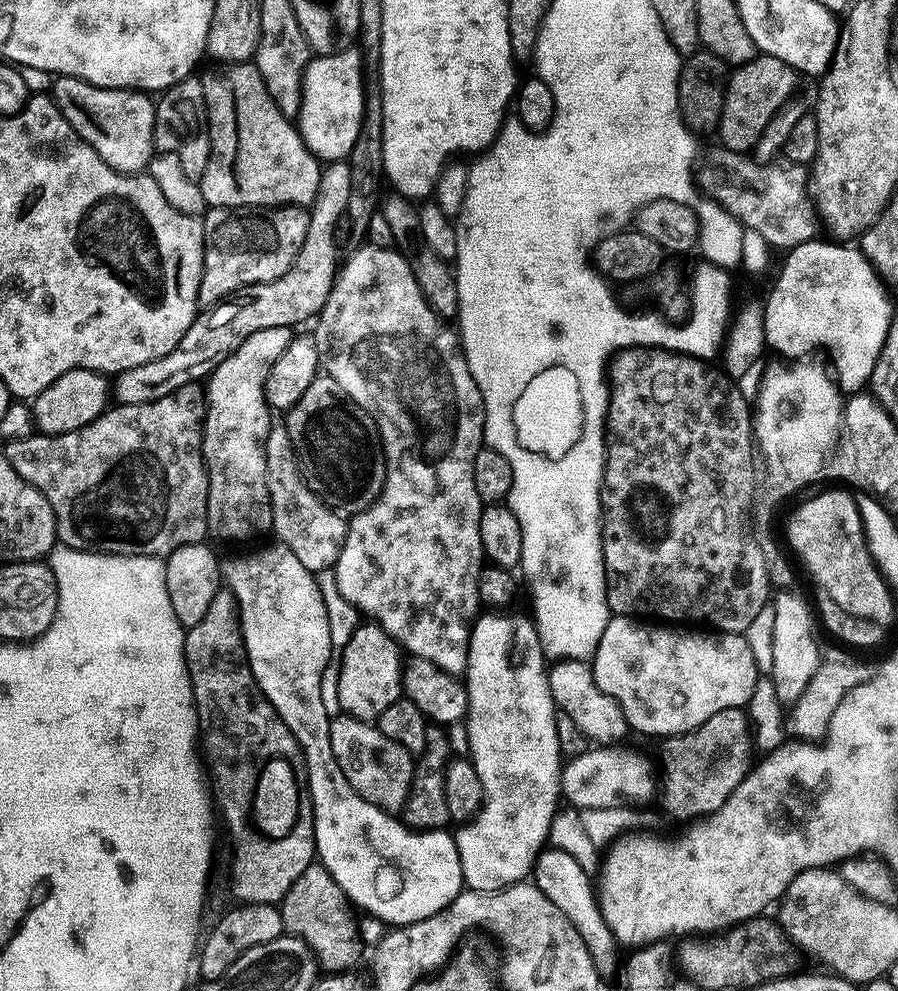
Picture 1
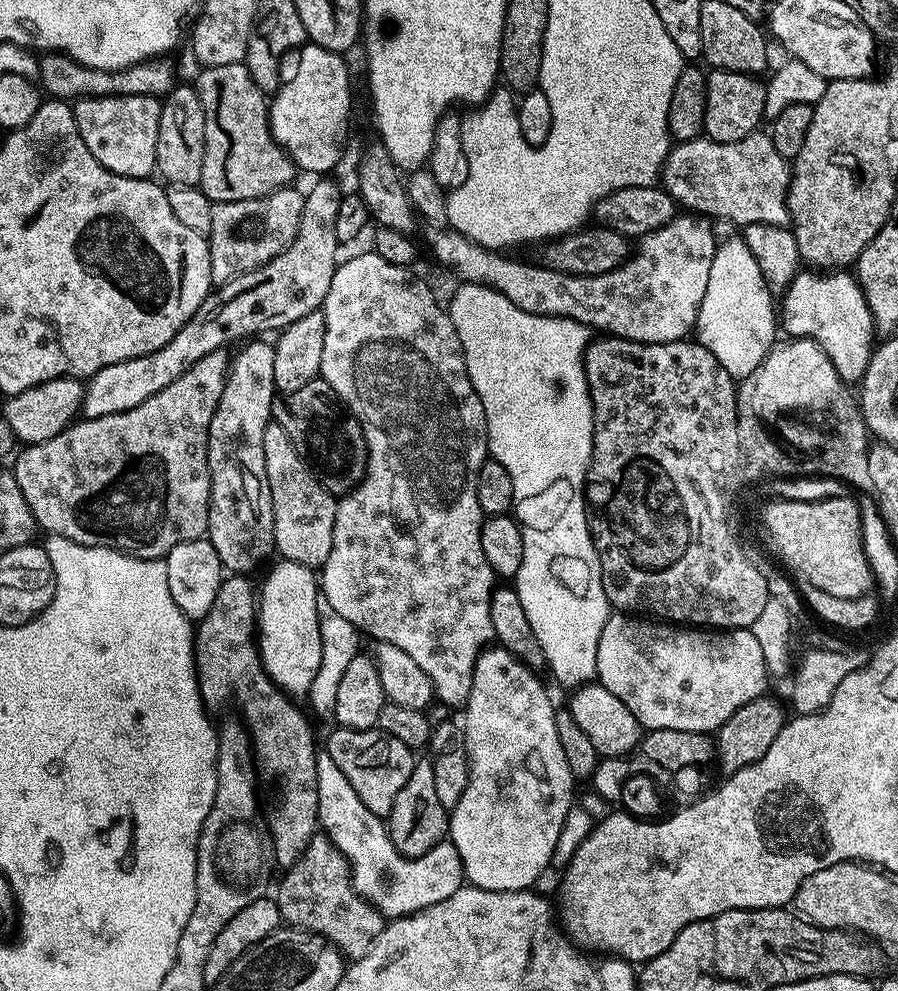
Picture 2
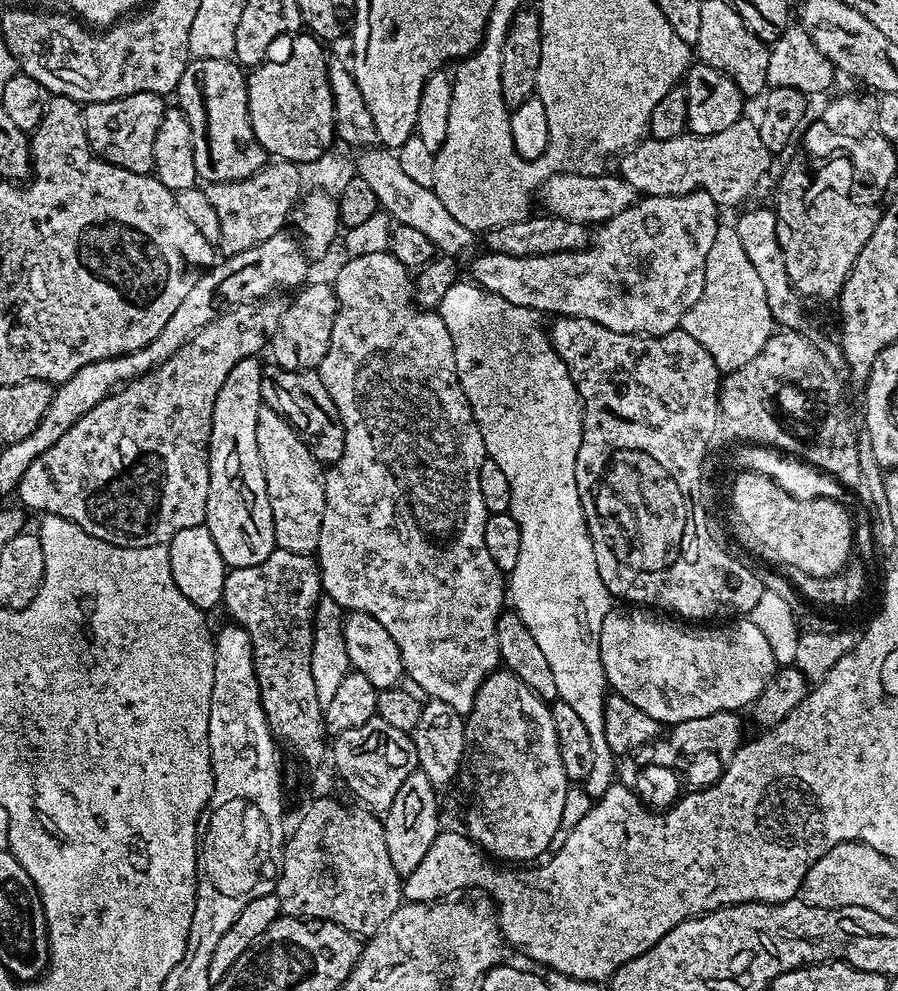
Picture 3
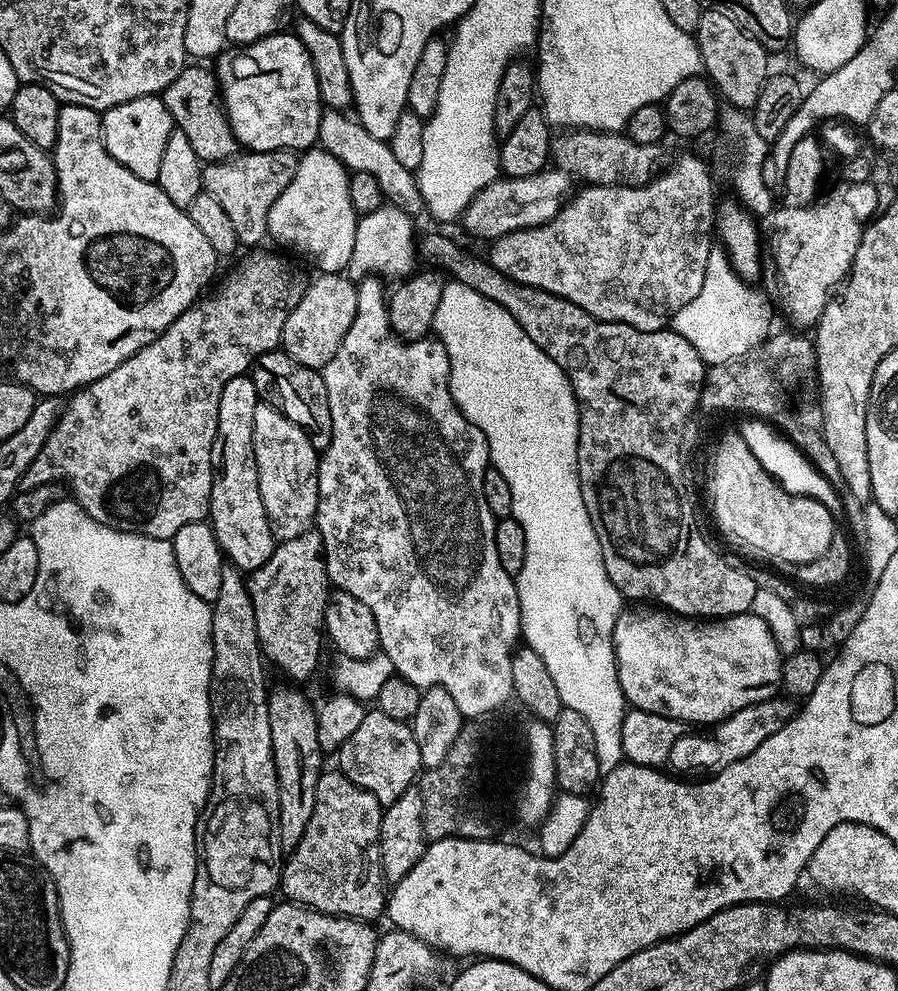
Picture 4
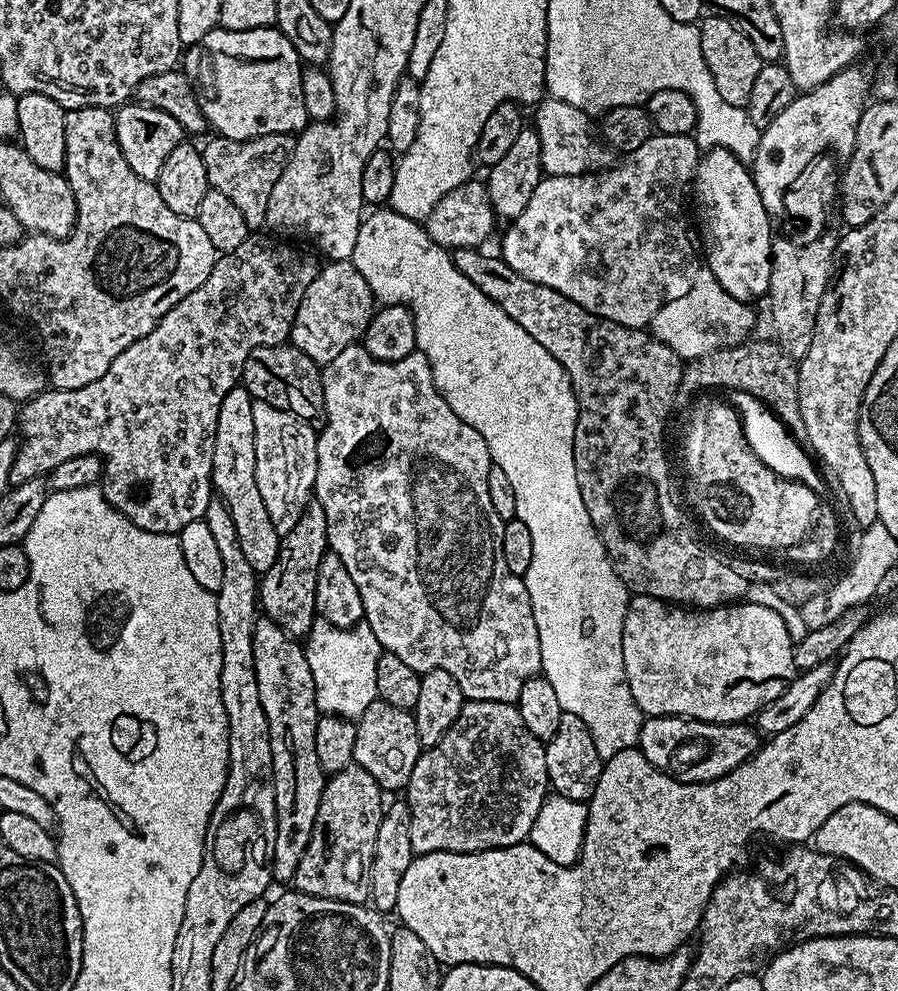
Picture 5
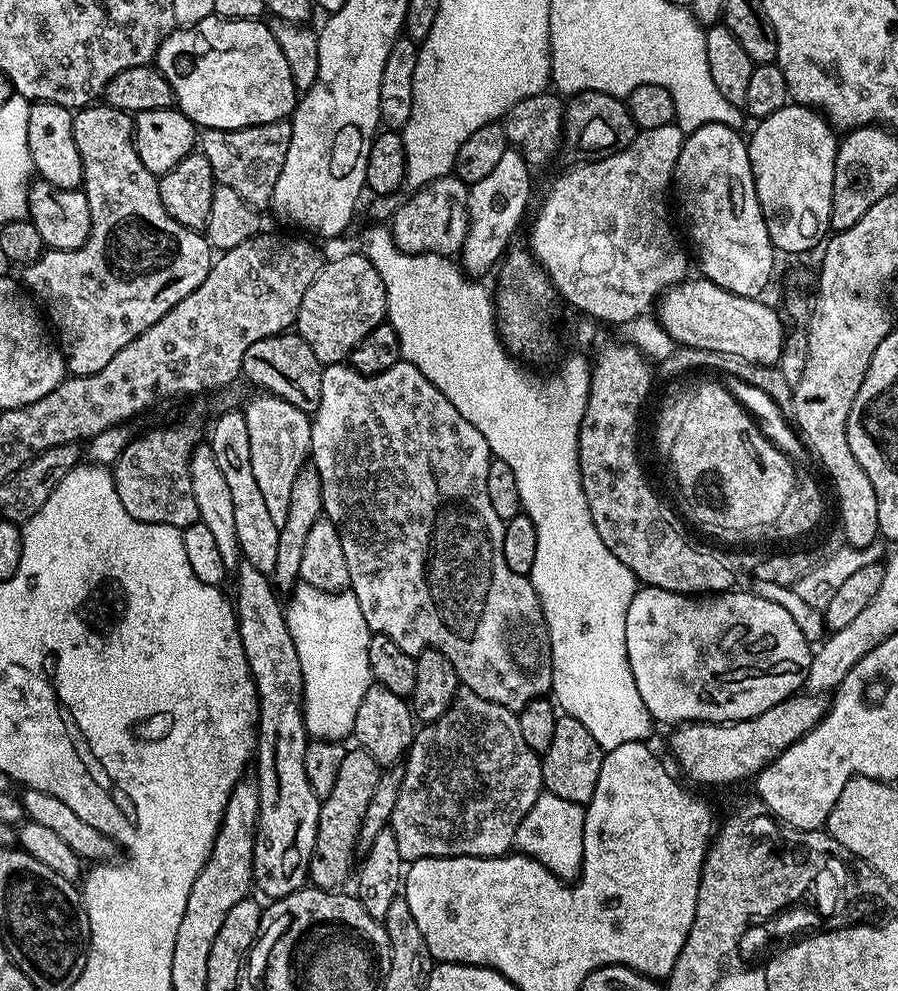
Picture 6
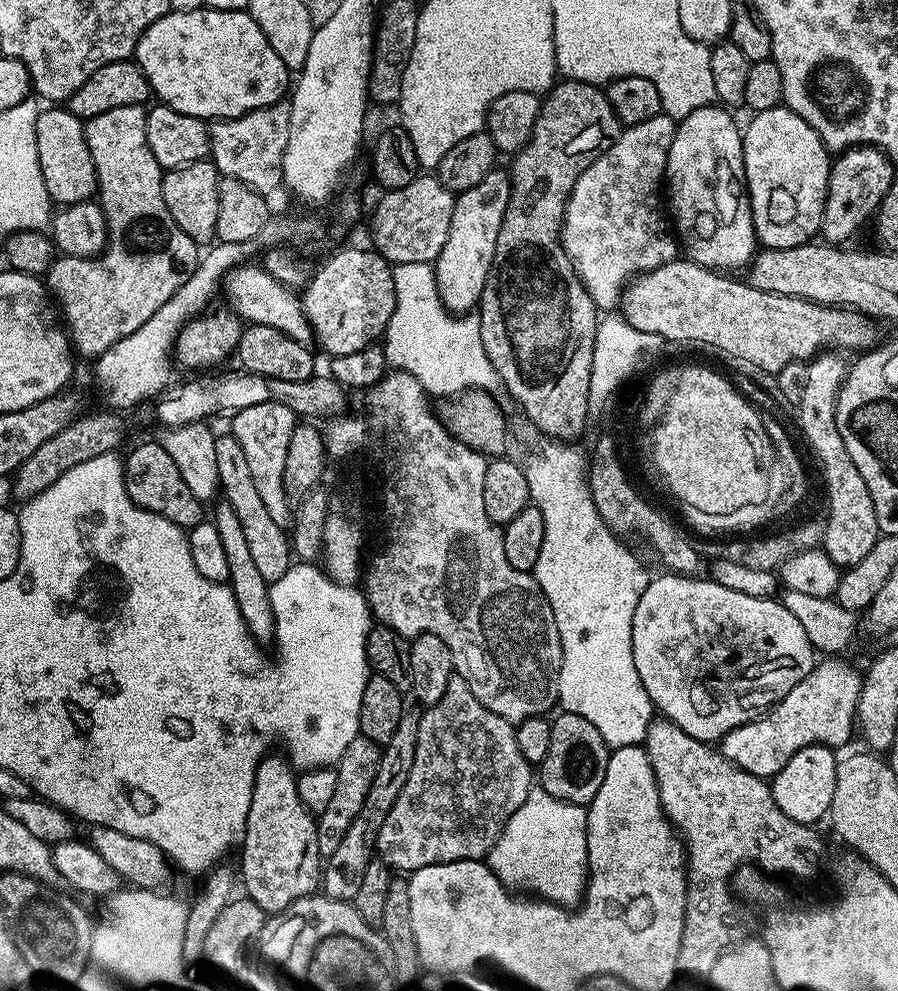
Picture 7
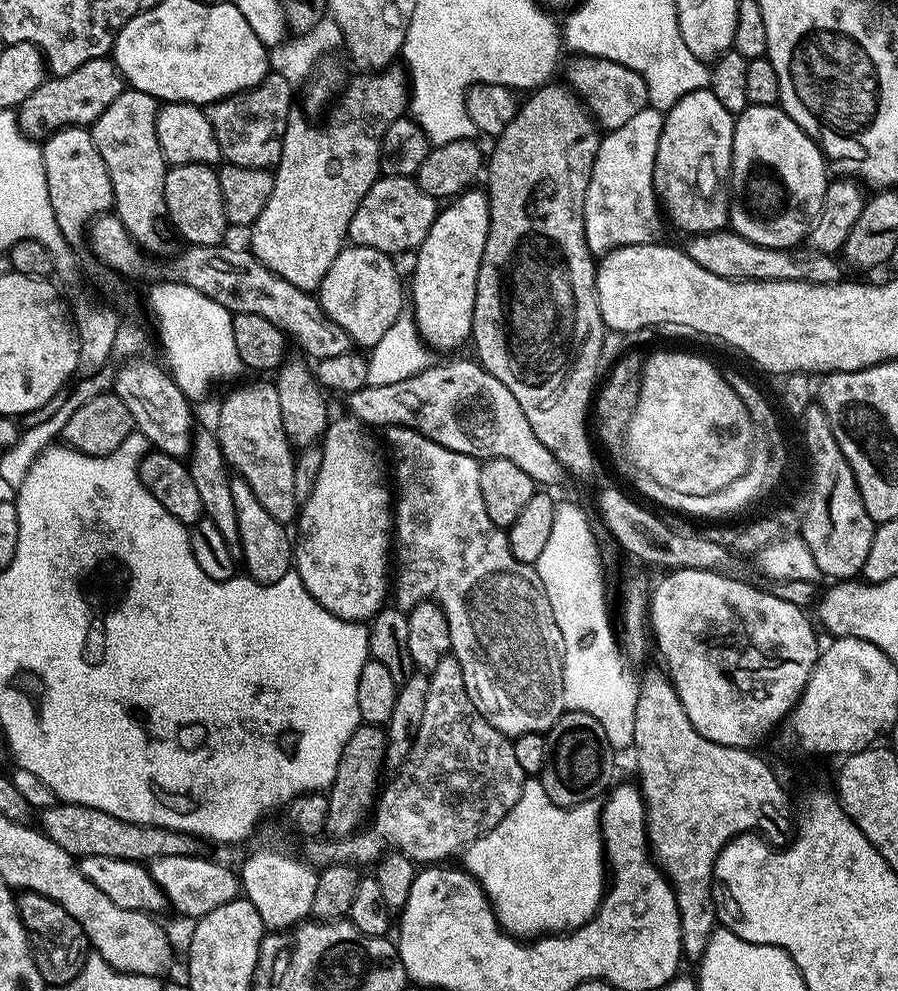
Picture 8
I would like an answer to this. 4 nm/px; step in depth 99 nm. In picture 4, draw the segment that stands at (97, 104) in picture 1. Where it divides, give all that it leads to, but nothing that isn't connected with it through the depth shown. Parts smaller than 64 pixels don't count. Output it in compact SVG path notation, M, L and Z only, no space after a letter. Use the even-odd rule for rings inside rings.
M159 95L143 96L130 102L122 102L113 108L106 108L100 117L100 125L102 142L110 158L126 166L130 174L138 174L138 178L155 182L166 142L170 142L170 134L174 131L172 115L170 110L166 110L163 99Z

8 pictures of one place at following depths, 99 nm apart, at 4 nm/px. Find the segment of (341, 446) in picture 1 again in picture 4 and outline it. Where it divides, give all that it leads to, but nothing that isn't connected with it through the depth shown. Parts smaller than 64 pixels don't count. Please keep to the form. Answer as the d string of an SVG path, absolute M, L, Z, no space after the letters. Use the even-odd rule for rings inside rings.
M273 350L259 356L252 364L250 375L261 401L274 406L283 416L290 418L290 422L304 429L317 453L323 454L330 446L332 437L330 398L323 375L315 368L302 366L302 362L294 362L294 358L282 350Z

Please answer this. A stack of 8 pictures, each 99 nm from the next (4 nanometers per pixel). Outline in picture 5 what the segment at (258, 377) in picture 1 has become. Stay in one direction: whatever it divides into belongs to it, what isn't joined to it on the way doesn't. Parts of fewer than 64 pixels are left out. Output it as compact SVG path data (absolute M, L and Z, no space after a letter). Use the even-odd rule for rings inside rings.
M237 386L222 398L222 406L218 410L218 430L214 438L214 458L212 459L212 486L215 495L223 501L233 516L234 527L238 534L238 543L250 566L257 574L262 574L274 566L274 558L278 558L281 537L274 530L274 522L270 522L270 514L266 514L266 506L262 503L262 494L258 491L258 478L254 474L254 401L251 394L243 386Z

